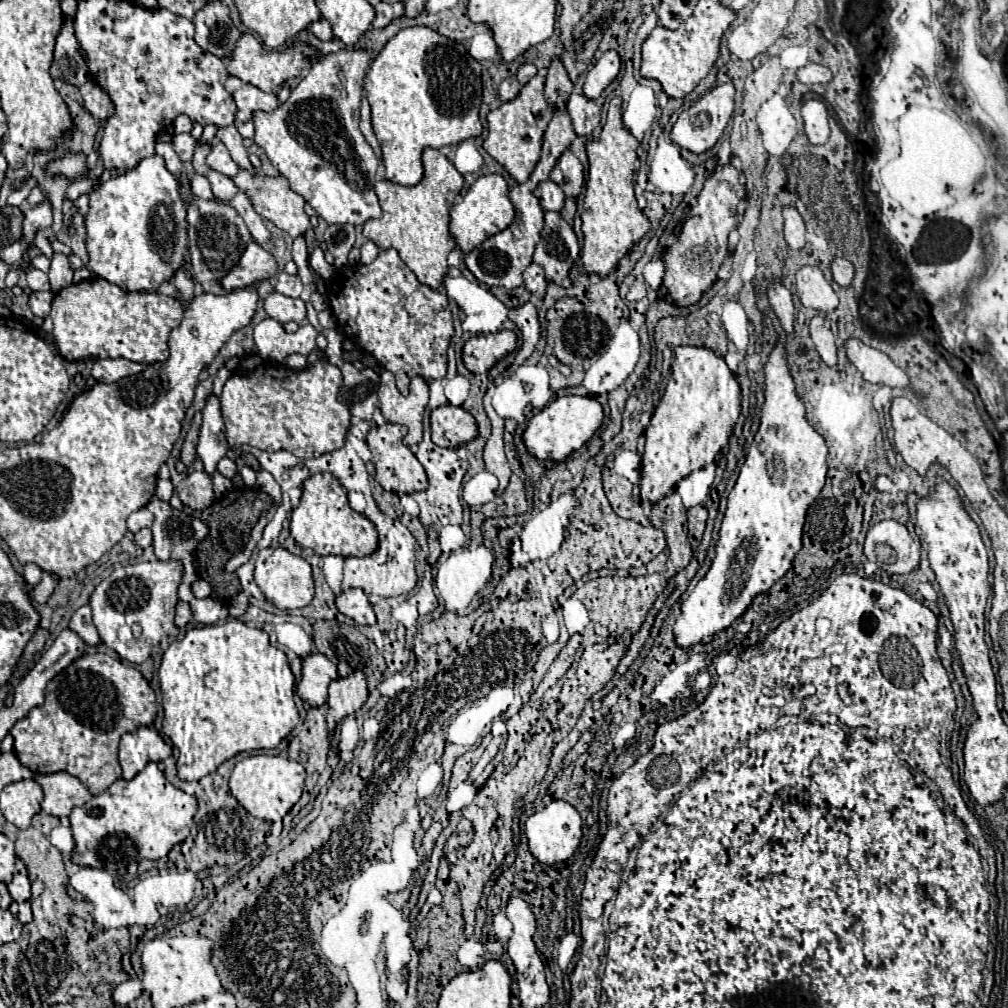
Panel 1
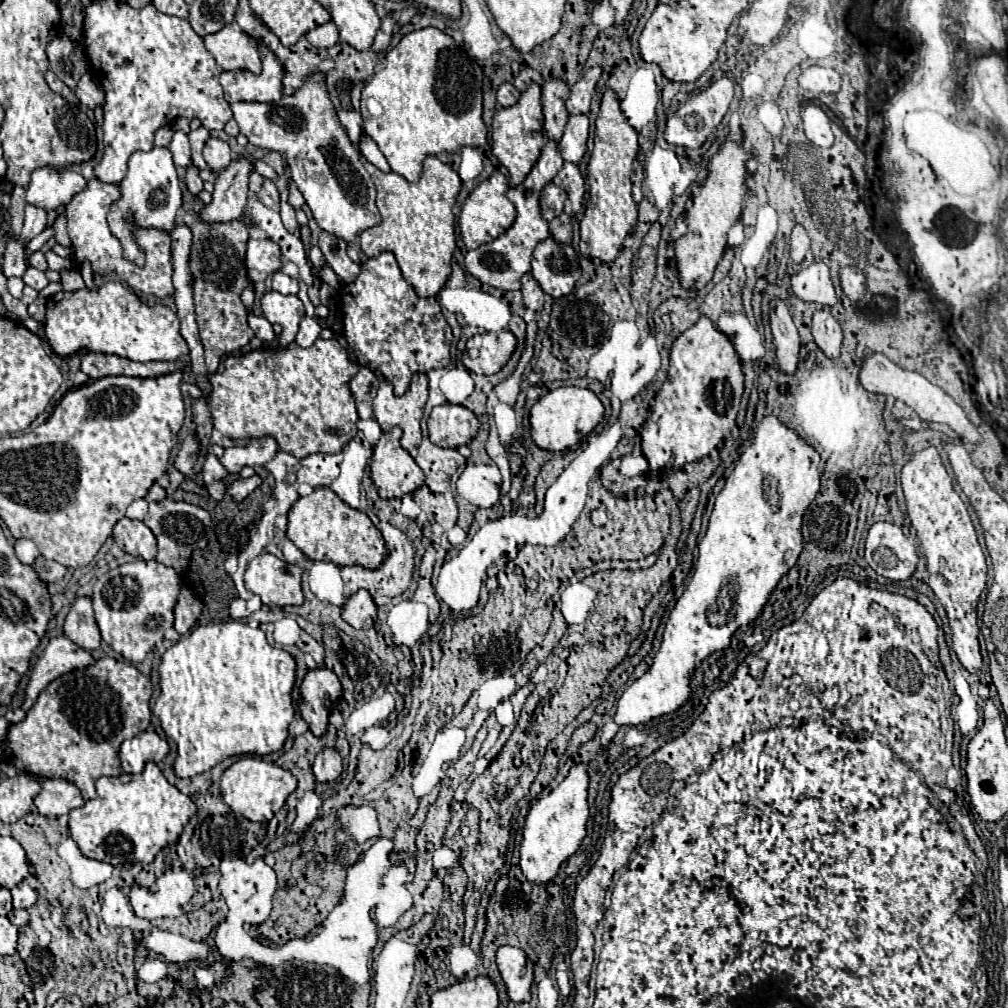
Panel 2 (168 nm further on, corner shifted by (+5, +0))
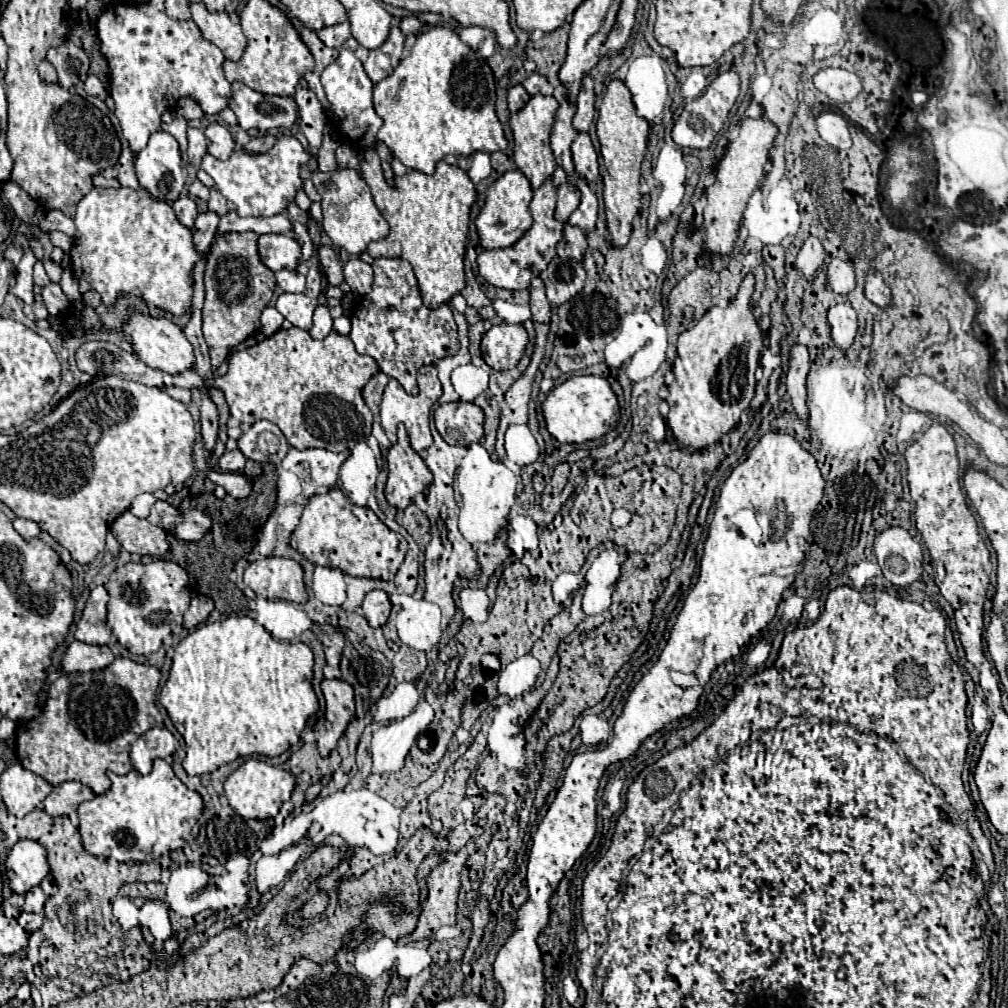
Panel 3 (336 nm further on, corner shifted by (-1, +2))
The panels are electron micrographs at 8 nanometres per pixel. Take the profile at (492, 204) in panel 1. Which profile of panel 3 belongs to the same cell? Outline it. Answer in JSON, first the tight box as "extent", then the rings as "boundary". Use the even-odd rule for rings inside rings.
{"extent":[476,170,532,250],"boundary":[[[520,170],[504,172],[494,184],[490,184],[486,192],[486,202],[476,216],[476,228],[480,236],[480,246],[486,250],[492,248],[508,248],[532,226],[532,216],[528,212],[528,202],[532,198],[532,188],[528,178]]]}

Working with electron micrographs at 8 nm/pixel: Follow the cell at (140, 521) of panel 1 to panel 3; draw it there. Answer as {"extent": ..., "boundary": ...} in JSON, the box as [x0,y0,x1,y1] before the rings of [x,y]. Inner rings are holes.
{"extent":[130,494,156,518],"boundary":[[[140,494],[138,498],[134,498],[134,502],[130,506],[130,512],[138,518],[148,518],[148,512],[154,506],[154,502],[156,502],[156,498],[152,494]]]}

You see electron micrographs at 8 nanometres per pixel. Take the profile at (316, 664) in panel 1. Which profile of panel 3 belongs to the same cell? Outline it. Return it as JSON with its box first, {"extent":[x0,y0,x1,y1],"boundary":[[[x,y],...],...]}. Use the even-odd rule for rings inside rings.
{"extent":[314,680,354,756],"boundary":[[[322,680],[320,684],[326,710],[324,716],[314,724],[314,734],[318,740],[318,750],[322,756],[328,756],[336,748],[338,738],[344,734],[348,722],[354,716],[354,692],[352,686],[344,680]]]}

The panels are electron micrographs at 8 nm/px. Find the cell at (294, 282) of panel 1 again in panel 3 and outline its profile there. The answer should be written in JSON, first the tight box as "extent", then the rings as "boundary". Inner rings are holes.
{"extent":[276,270,306,292],"boundary":[[[280,270],[276,272],[276,280],[284,292],[304,292],[306,290],[306,278],[296,270]]]}

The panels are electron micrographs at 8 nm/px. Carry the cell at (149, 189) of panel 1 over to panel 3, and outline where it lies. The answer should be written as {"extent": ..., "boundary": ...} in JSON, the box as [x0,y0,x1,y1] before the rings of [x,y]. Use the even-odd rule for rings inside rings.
{"extent":[136,130,186,202],"boundary":[[[158,130],[158,134],[152,134],[146,148],[142,148],[136,156],[136,178],[140,186],[150,192],[154,200],[160,202],[176,202],[186,188],[186,164],[180,160],[180,148],[178,142],[164,130]]]}

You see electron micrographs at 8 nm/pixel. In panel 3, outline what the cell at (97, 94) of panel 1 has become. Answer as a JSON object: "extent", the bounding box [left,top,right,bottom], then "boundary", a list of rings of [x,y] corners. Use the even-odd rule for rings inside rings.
{"extent":[84,74,108,100],"boundary":[[[88,74],[86,82],[84,82],[84,90],[86,90],[86,94],[98,96],[98,98],[102,98],[102,100],[108,98],[108,88],[106,88],[94,74]]]}

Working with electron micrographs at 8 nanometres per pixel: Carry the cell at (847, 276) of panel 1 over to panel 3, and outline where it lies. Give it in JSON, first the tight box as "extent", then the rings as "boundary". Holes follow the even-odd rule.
{"extent":[864,270,890,306],"boundary":[[[866,270],[864,274],[864,294],[870,302],[874,302],[876,306],[888,306],[890,302],[890,288],[884,282],[882,274],[876,270]]]}

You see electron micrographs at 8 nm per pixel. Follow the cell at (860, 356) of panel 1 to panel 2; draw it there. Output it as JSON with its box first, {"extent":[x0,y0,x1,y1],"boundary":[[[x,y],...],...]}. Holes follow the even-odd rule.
{"extent":[860,354,982,444],"boundary":[[[874,354],[870,358],[864,360],[862,370],[860,370],[860,382],[868,392],[876,392],[876,394],[884,394],[884,396],[892,396],[900,402],[904,402],[906,406],[910,406],[922,420],[926,422],[940,422],[940,424],[948,424],[958,436],[966,438],[972,444],[982,444],[982,434],[978,432],[978,428],[968,420],[966,412],[958,406],[958,402],[948,396],[940,386],[932,384],[930,380],[926,380],[922,374],[918,372],[910,372],[904,370],[900,366],[896,366],[894,362],[890,362],[884,354]]]}

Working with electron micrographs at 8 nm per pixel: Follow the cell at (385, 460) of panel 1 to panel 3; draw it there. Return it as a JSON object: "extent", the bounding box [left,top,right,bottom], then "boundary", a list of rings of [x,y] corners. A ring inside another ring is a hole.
{"extent":[384,426,432,508],"boundary":[[[398,426],[398,440],[388,450],[386,460],[388,460],[388,482],[384,490],[386,500],[390,506],[406,508],[412,502],[412,498],[432,482],[432,474],[424,460],[410,448],[404,426]]]}

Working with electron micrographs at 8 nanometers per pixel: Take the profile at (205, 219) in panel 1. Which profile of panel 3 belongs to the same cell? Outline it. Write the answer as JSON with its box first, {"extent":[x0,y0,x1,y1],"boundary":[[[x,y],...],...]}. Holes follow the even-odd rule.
{"extent":[202,232,276,368],"boundary":[[[254,232],[222,234],[212,242],[206,260],[206,302],[202,310],[202,330],[214,368],[218,368],[240,342],[260,330],[260,314],[272,300],[276,288],[274,272],[268,270],[258,258],[256,240],[258,234]]]}

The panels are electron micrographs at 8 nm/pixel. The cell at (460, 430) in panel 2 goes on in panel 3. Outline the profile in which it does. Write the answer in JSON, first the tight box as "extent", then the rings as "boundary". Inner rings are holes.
{"extent":[434,402,484,446],"boundary":[[[472,402],[440,404],[434,412],[434,422],[440,436],[452,446],[470,446],[484,436],[484,412]]]}

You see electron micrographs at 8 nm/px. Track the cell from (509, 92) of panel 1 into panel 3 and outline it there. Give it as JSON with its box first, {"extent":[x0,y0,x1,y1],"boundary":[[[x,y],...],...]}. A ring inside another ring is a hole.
{"extent":[508,86,530,112],"boundary":[[[512,86],[510,90],[508,90],[508,110],[510,112],[516,112],[516,110],[520,110],[526,102],[530,100],[530,94],[524,90],[524,86]]]}

